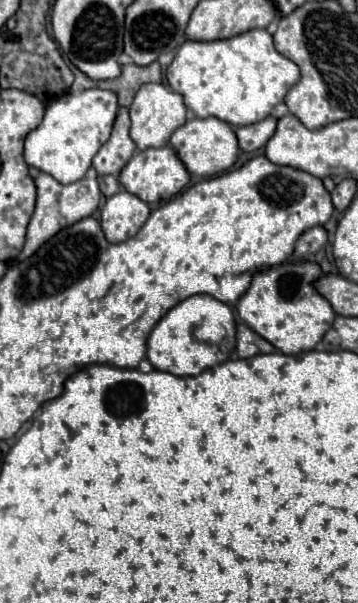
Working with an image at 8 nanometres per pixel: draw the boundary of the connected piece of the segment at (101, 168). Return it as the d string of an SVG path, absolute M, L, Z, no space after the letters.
M122 107L118 111L108 143L104 143L96 153L96 157L92 159L92 167L100 177L118 175L122 167L130 161L130 157L136 153L136 145L128 131L130 131L130 117L128 117L128 109Z

